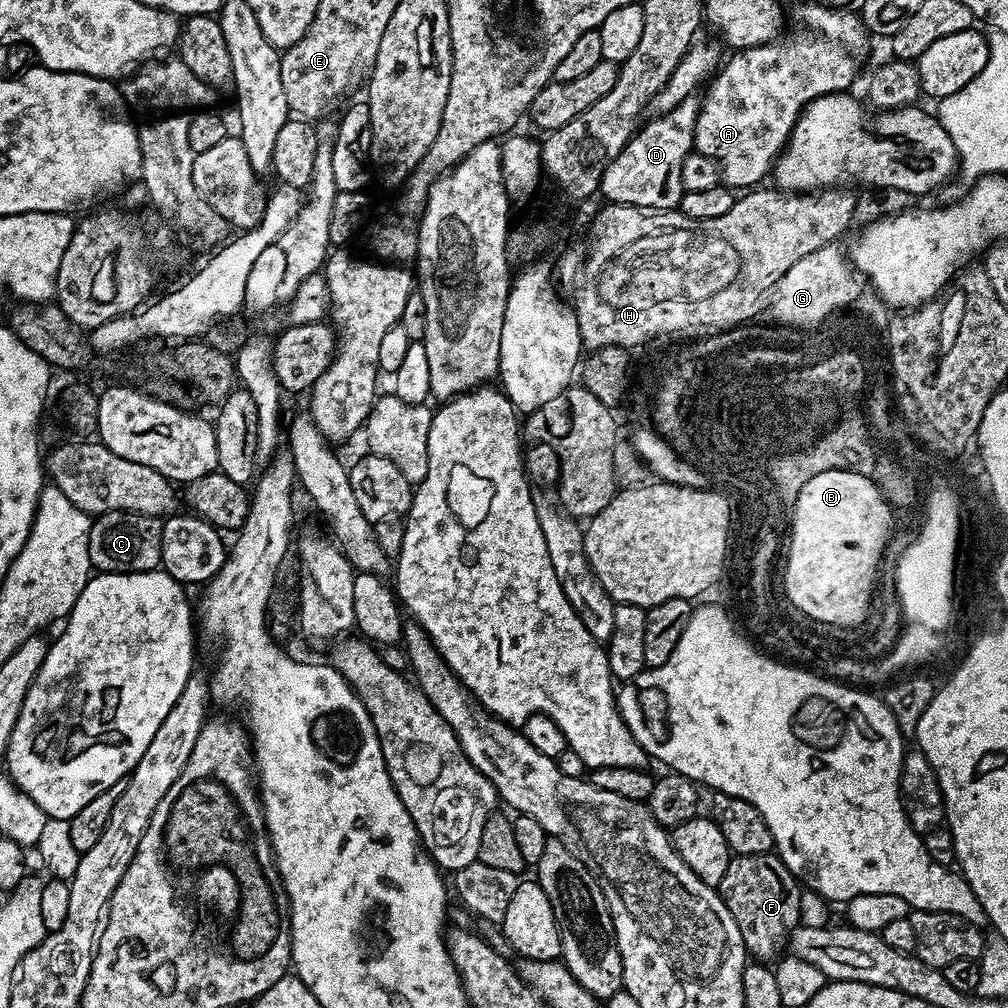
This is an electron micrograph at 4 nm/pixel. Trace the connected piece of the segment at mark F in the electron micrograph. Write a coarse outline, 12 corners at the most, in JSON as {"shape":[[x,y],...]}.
{"shape":[[779,855],[733,856],[718,891],[745,953],[775,961],[800,924]]}

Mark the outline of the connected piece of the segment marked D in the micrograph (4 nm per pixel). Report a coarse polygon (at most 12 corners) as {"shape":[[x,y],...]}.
{"shape":[[687,96],[606,166],[609,204],[672,210],[684,197],[700,100]]}

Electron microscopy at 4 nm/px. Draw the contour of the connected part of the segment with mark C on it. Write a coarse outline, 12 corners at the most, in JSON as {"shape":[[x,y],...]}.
{"shape":[[101,512],[88,535],[101,572],[161,567],[159,516]]}

